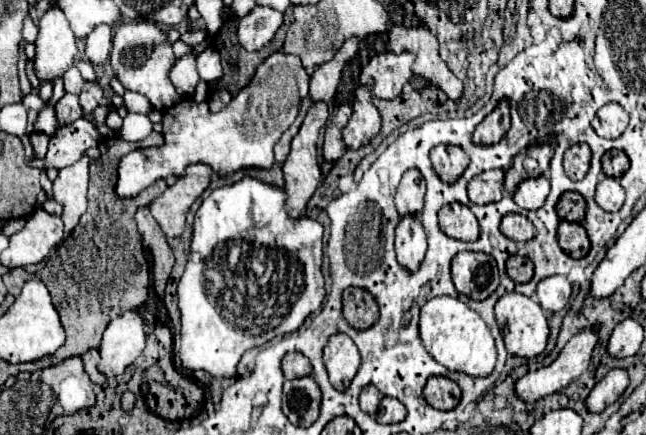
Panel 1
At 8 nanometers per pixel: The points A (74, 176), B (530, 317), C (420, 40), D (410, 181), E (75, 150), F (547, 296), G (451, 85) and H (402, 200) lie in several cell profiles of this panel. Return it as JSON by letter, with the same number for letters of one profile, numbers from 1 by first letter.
{"A":1,"B":2,"C":3,"D":4,"E":5,"F":6,"G":3,"H":4}

